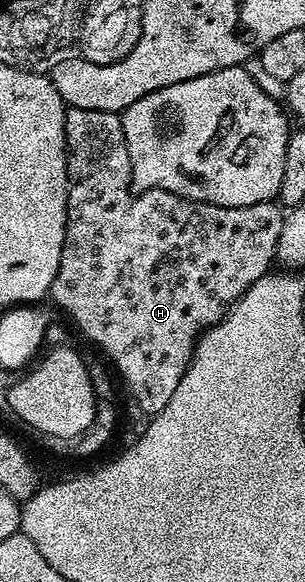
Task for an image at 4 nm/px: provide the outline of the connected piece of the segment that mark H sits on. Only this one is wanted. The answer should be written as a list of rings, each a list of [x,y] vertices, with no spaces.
[[[83,108],[66,109],[66,179],[68,187],[66,189],[66,237],[64,238],[64,246],[60,254],[60,270],[56,270],[56,278],[50,287],[49,299],[55,300],[72,319],[78,323],[78,328],[91,340],[94,344],[99,344],[106,351],[106,356],[112,363],[118,367],[118,372],[122,377],[121,383],[125,384],[177,384],[180,386],[180,378],[184,378],[186,367],[189,366],[190,360],[194,356],[194,345],[198,342],[198,337],[202,333],[210,329],[214,324],[219,324],[226,319],[227,312],[234,307],[234,303],[239,300],[256,283],[261,276],[267,275],[271,271],[272,265],[275,263],[274,251],[276,250],[276,241],[280,239],[280,226],[282,225],[283,209],[274,202],[260,202],[256,205],[240,206],[238,209],[225,209],[224,206],[216,206],[204,203],[204,201],[189,200],[188,198],[177,196],[169,193],[168,190],[148,189],[145,192],[135,193],[130,186],[130,166],[128,156],[128,146],[125,145],[125,134],[121,128],[121,115],[117,112],[105,112],[104,110],[84,110]]]

